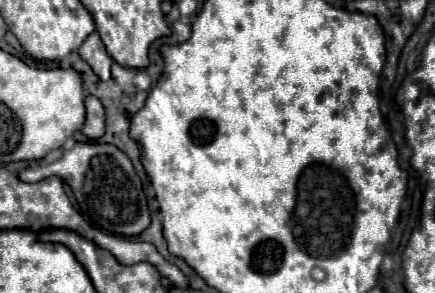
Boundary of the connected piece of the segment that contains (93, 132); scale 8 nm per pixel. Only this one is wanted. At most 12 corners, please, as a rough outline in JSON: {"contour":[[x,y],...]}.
{"contour":[[85,97],[87,119],[81,133],[97,141],[105,131],[105,111],[97,97]]}

